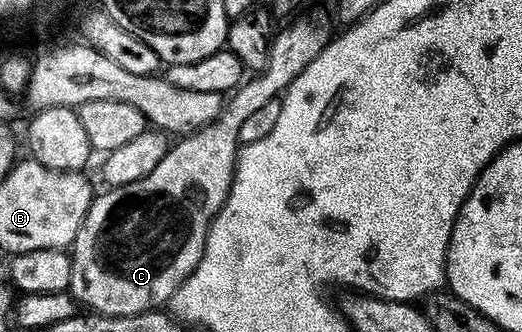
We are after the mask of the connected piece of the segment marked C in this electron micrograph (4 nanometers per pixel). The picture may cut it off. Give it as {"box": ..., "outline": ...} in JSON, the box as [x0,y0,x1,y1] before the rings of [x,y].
{"box":[69,17,332,316],"outline":[[[295,17],[282,31],[275,33],[270,40],[270,51],[266,65],[253,75],[254,78],[243,81],[225,99],[220,116],[195,134],[177,139],[178,142],[167,149],[164,160],[140,180],[127,186],[112,186],[95,197],[94,203],[76,232],[70,256],[69,295],[79,307],[95,314],[108,316],[132,316],[149,310],[165,307],[174,297],[174,293],[184,284],[184,280],[196,269],[206,247],[206,237],[210,225],[218,210],[226,203],[230,185],[234,179],[234,163],[238,161],[240,127],[244,120],[252,117],[268,100],[286,93],[286,89],[320,56],[320,52],[330,43],[332,31],[322,18]]]}

